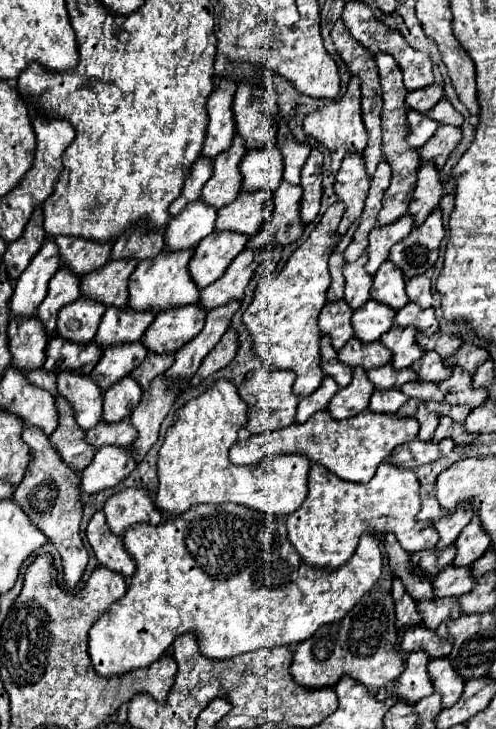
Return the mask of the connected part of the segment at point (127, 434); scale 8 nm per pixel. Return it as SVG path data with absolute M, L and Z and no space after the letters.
M129 419L113 425L105 425L103 421L99 421L91 431L85 433L85 441L95 449L107 447L107 445L127 447L129 443L133 443L135 437L137 437L137 431L131 427Z

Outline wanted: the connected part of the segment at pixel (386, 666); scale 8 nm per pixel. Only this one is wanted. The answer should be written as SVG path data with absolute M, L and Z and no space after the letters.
M375 587L341 619L339 623L331 623L329 627L317 629L313 639L297 645L293 663L291 663L291 677L307 689L323 689L333 687L339 683L341 677L349 675L359 681L365 689L377 691L387 683L395 681L403 669L405 661L401 651L397 649L399 631L395 629L395 609L391 591L383 591Z

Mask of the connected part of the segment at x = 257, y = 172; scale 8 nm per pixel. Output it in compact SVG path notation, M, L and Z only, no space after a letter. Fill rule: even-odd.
M267 145L259 151L249 151L241 165L243 191L277 191L281 185L281 153L277 145Z

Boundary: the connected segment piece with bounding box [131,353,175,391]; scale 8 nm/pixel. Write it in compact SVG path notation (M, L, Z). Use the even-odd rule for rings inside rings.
M149 353L147 359L137 367L133 369L131 373L131 379L135 379L143 391L149 389L149 383L157 377L157 375L163 375L171 365L173 365L173 355L153 355Z

